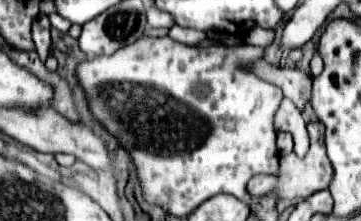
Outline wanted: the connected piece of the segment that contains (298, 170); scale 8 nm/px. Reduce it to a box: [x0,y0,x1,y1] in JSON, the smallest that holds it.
[247,122,333,200]

